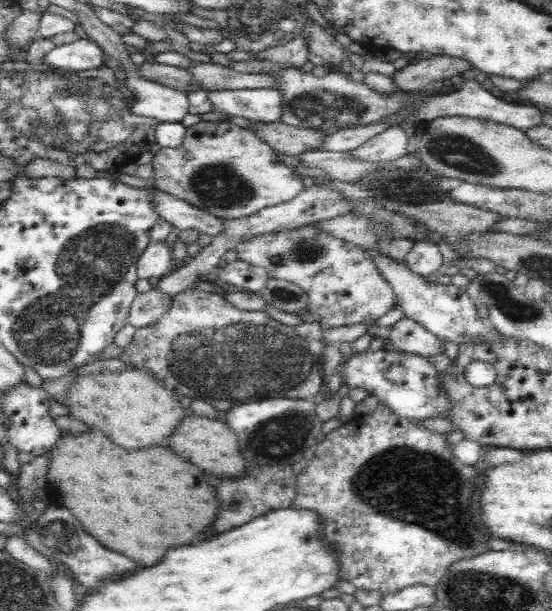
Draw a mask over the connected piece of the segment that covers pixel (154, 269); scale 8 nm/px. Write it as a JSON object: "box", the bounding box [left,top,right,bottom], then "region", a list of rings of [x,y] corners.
{"box":[136,242,172,280],"region":[[[164,242],[149,243],[136,263],[137,278],[149,280],[151,277],[165,276],[172,267],[172,253],[168,250],[170,247]]]}

